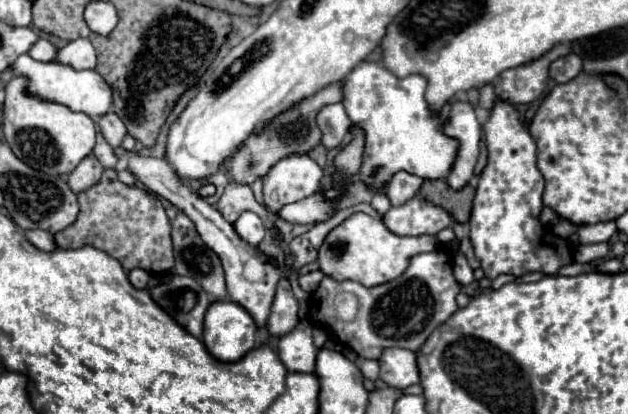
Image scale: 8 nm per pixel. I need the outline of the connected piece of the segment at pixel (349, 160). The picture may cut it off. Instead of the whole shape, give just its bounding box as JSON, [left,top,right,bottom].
[334,127,364,175]

